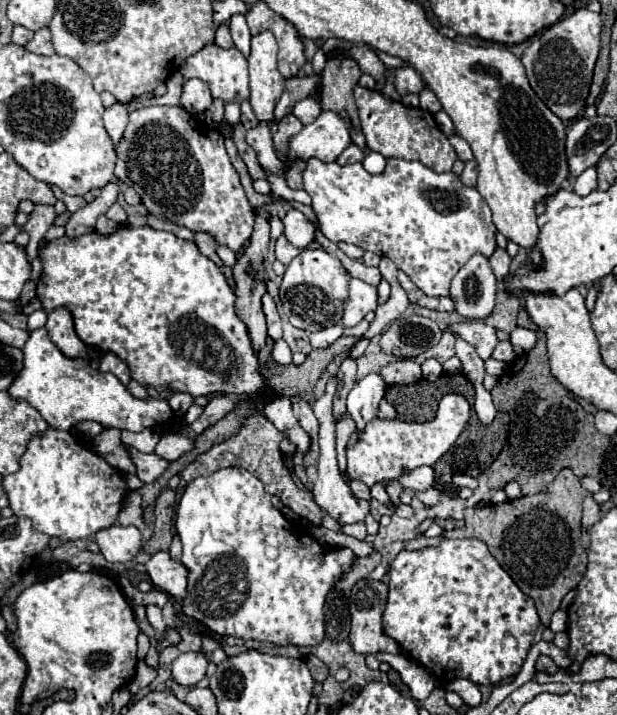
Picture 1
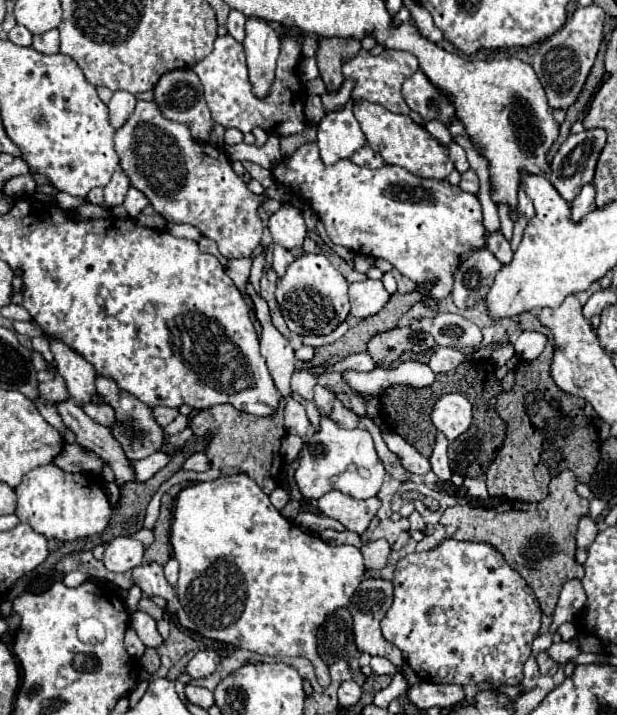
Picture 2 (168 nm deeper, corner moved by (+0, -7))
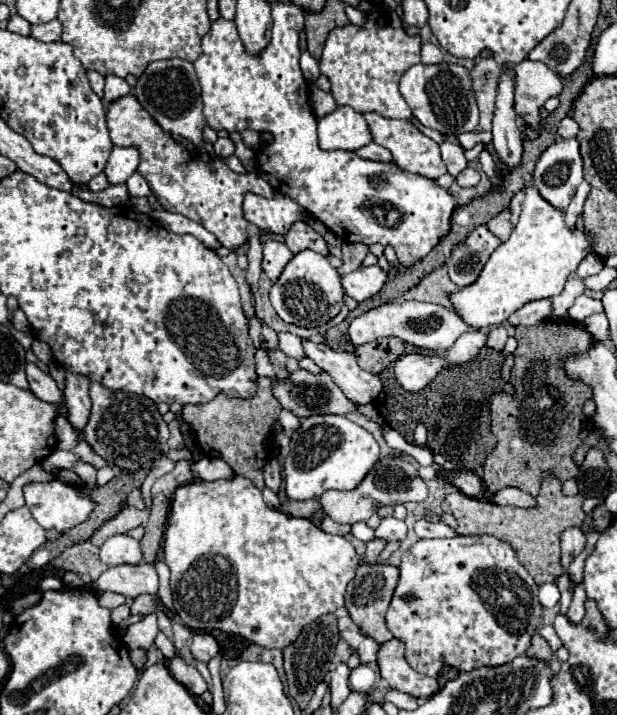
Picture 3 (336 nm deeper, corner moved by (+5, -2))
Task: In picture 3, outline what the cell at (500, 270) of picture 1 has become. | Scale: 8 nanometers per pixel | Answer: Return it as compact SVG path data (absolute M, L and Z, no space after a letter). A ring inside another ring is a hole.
M510 208L498 212L490 222L488 222L490 232L494 232L500 240L506 240L506 236L510 236L512 232L512 224L510 224Z

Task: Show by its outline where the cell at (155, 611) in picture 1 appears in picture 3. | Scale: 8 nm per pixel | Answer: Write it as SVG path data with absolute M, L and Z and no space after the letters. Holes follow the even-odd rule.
M148 614L144 616L140 622L136 624L130 624L124 632L124 644L128 648L142 648L142 650L148 650L158 634L158 624L156 624L156 616L154 614Z

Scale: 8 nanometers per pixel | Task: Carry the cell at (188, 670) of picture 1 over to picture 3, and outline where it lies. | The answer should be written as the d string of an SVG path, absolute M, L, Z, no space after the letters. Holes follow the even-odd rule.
M196 634L192 640L192 654L196 660L200 662L208 662L210 658L214 658L220 650L218 640L212 634Z

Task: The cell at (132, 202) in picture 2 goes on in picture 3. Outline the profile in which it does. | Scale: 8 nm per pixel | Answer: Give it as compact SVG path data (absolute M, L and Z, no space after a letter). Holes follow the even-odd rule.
M134 172L134 174L128 178L126 186L128 186L130 196L150 196L150 186L148 186L146 178L144 178L142 174L138 174L138 172Z

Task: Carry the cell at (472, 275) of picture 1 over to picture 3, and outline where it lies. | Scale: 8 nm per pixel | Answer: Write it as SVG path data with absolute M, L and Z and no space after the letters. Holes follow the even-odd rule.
M482 224L474 228L464 242L452 248L452 254L448 258L450 280L460 288L472 284L478 278L478 272L482 272L490 254L498 248L498 244L500 238L494 236L488 226Z

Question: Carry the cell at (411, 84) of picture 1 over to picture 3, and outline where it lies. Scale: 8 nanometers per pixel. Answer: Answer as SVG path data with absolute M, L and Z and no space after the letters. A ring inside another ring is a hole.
M414 64L408 68L400 80L400 94L412 108L412 114L428 128L442 134L464 134L474 132L478 126L478 106L472 90L472 78L468 70L460 64Z

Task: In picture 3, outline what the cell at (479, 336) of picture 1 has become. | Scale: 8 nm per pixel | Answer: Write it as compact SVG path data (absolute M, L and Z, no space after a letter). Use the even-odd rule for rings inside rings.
M386 302L386 304L380 304L360 316L356 316L350 322L348 336L350 336L350 344L354 348L368 344L372 340L378 340L378 338L396 336L416 348L444 352L458 340L458 336L462 332L468 332L468 330L470 330L470 326L454 310L448 310L444 306L428 304L428 302Z

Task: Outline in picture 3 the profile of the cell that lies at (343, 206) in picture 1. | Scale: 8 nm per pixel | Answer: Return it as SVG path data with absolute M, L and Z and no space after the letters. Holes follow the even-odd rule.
M290 2L272 4L272 38L268 46L252 56L246 52L236 24L222 16L212 22L210 32L202 38L202 56L194 62L196 76L202 88L204 116L210 128L222 128L226 132L242 132L246 128L256 132L270 132L272 144L264 144L256 156L258 174L280 194L296 200L306 212L320 220L344 242L364 244L390 244L394 246L400 264L410 266L414 260L422 260L434 244L450 230L450 216L456 208L456 200L448 190L440 188L434 180L406 172L394 162L372 162L360 158L350 150L322 150L316 136L316 116L312 114L308 100L308 84L300 70L300 32L304 28L304 10Z

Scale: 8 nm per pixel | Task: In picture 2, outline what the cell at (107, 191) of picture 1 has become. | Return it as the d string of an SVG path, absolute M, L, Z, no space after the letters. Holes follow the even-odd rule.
M117 169L117 171L113 173L109 185L103 189L103 193L105 193L103 205L109 207L109 209L113 209L115 205L121 205L123 199L125 199L125 195L127 195L127 189L129 189L127 175L125 175L121 169Z

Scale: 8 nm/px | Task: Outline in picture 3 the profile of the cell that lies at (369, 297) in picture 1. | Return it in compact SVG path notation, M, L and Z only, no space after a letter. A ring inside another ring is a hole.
M378 264L358 266L354 272L342 276L342 286L348 296L352 296L358 302L364 302L370 296L380 292L386 278L388 278L388 274Z

